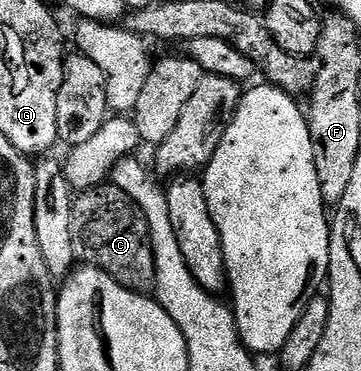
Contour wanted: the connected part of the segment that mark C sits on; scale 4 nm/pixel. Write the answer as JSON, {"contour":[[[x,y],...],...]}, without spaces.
{"contour":[[[104,182],[98,188],[80,191],[74,197],[73,246],[75,255],[84,265],[99,268],[130,292],[150,293],[155,286],[155,259],[149,222],[117,185]]]}

